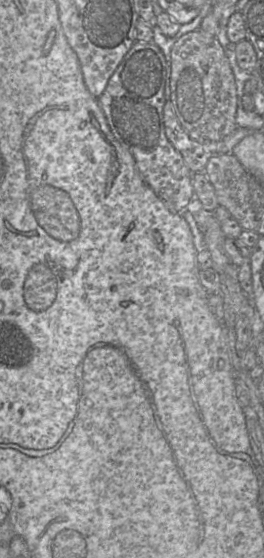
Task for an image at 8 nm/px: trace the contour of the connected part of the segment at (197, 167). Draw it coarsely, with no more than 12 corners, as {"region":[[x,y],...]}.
{"region":[[216,36],[170,52],[164,129],[193,173],[237,128],[238,94]]}

